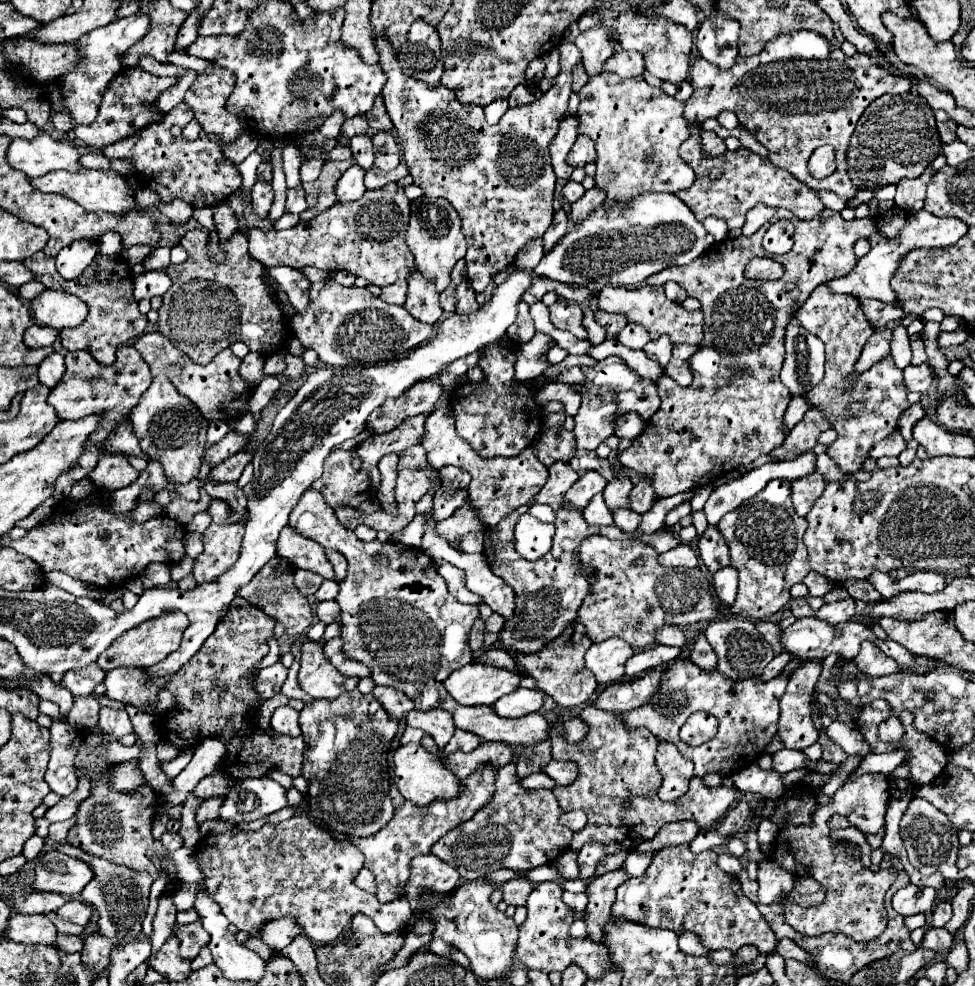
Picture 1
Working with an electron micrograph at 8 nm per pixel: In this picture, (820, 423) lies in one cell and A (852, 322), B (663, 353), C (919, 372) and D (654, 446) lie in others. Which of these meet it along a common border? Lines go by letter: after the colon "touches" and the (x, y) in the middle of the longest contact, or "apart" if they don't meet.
A: touches (823, 413)
B: apart
C: apart
D: touches (778, 446)

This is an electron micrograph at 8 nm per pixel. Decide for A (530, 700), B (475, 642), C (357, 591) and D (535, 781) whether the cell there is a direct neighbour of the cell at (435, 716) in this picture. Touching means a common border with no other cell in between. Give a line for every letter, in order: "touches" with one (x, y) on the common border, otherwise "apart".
A: apart
B: apart
C: touches (440, 708)
D: apart

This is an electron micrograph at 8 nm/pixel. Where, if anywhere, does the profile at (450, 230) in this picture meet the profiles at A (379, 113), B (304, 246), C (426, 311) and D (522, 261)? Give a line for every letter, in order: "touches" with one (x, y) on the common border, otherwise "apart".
A: apart
B: touches (405, 234)
C: touches (427, 278)
D: apart

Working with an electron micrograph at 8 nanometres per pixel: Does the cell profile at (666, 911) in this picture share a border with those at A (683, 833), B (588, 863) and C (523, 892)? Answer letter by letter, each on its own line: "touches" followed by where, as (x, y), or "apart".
A: touches (669, 846)
B: apart
C: apart

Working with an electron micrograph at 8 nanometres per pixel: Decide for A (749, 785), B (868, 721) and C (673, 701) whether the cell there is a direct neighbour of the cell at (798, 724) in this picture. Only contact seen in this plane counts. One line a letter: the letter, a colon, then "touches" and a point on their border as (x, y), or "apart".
A: apart
B: apart
C: touches (778, 705)

